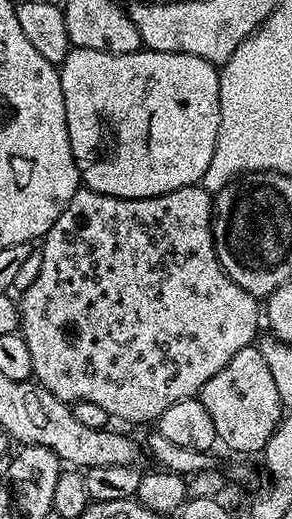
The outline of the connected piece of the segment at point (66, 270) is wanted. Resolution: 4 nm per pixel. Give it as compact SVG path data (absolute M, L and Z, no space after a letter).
M191 184L185 188L179 188L173 192L167 192L164 196L151 196L150 198L142 198L141 200L124 200L121 196L107 196L101 192L96 192L93 188L79 187L76 189L74 198L70 198L70 202L66 206L66 210L62 210L62 214L58 214L58 222L54 222L54 226L50 226L50 230L42 237L42 245L39 249L42 258L42 270L38 270L38 278L34 278L34 282L30 282L28 289L23 292L18 300L18 311L20 314L19 331L26 338L26 346L30 346L30 360L32 362L32 375L46 390L50 390L50 394L54 394L59 400L63 400L65 404L71 406L78 402L95 402L96 405L102 406L102 410L106 410L106 414L110 418L116 416L120 420L125 420L128 424L148 424L159 421L162 414L166 414L169 406L174 406L174 402L182 402L183 400L191 400L199 397L202 386L206 386L206 382L210 382L210 378L214 378L214 374L218 374L218 370L222 370L226 366L226 362L230 362L230 358L234 358L234 354L238 354L238 350L249 347L257 339L258 333L262 328L262 304L257 297L252 296L242 286L238 286L238 282L234 282L226 274L226 270L218 260L216 253L216 239L212 237L212 221L214 219L214 200L209 192L202 186Z

